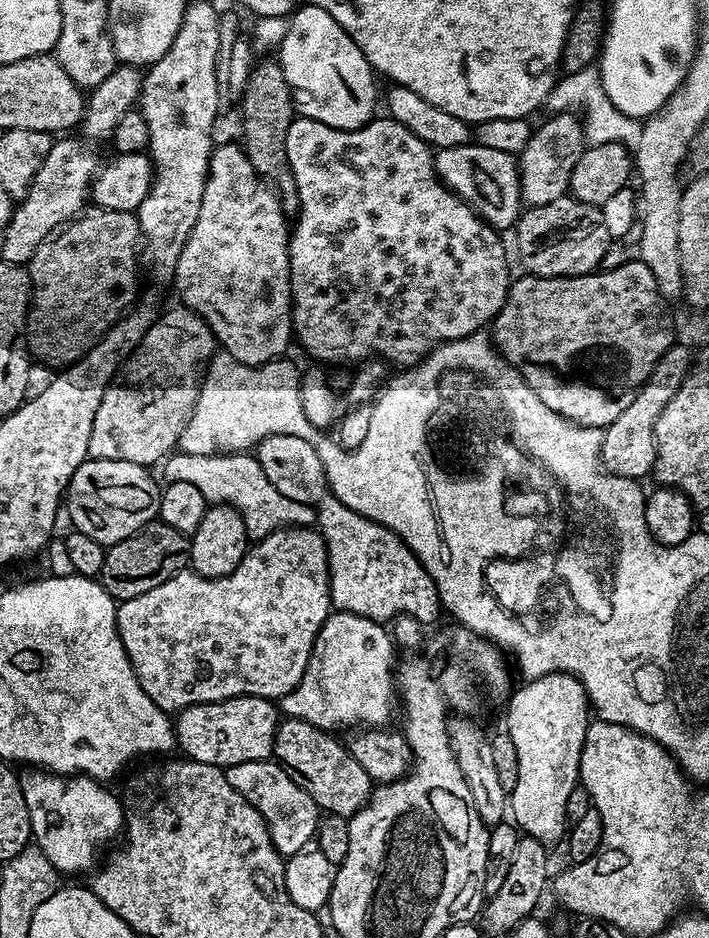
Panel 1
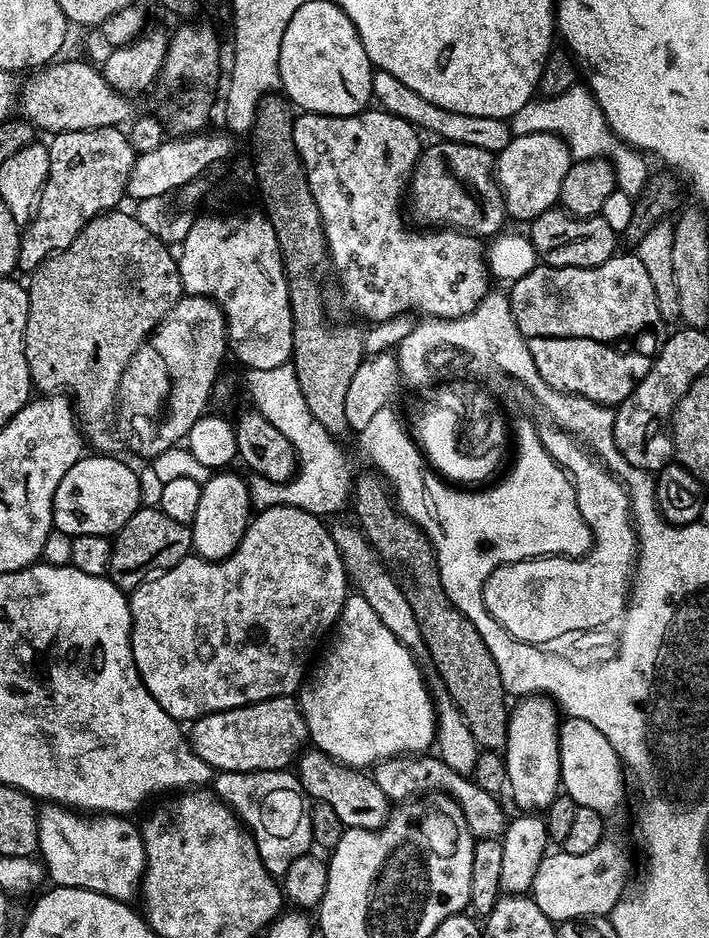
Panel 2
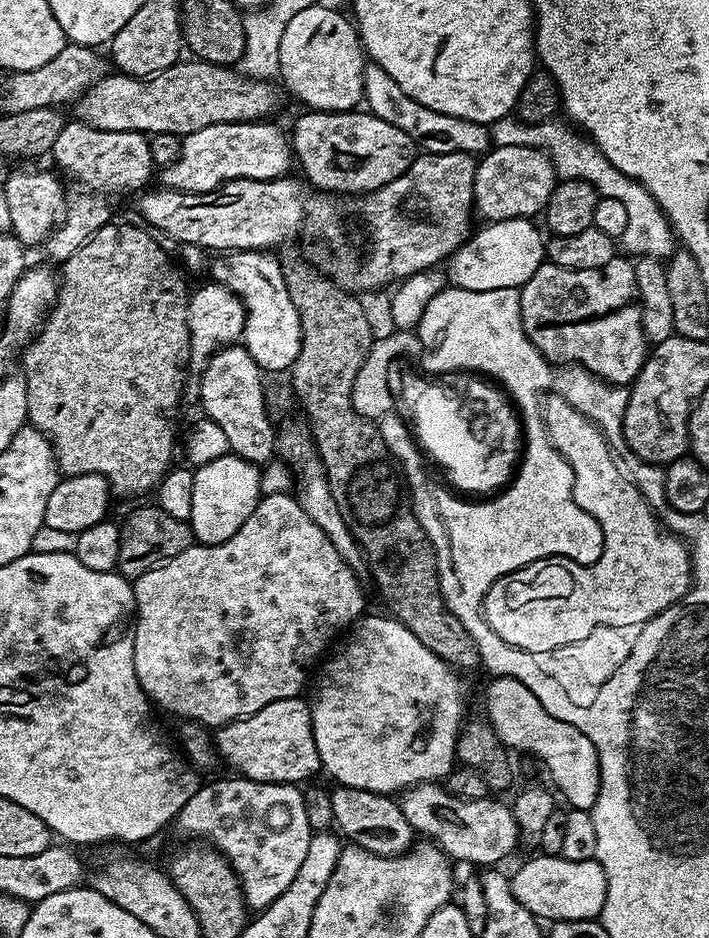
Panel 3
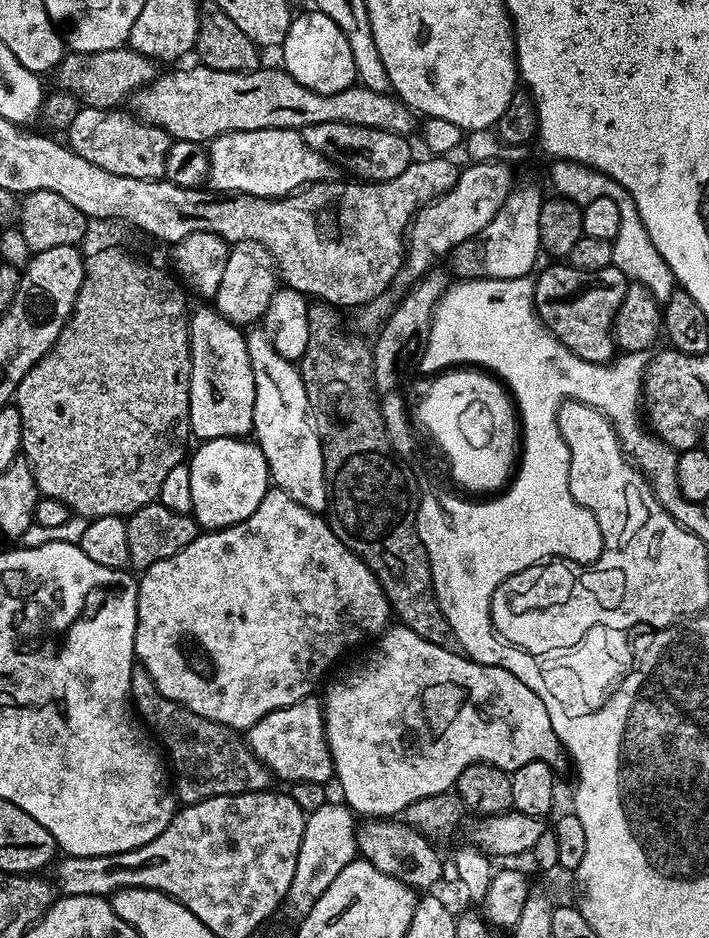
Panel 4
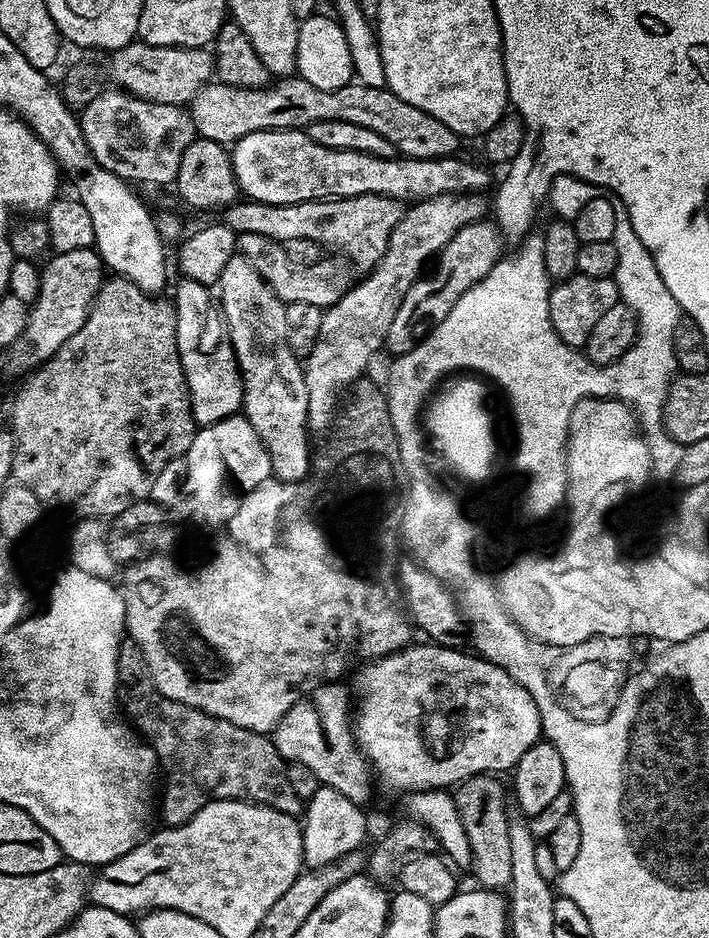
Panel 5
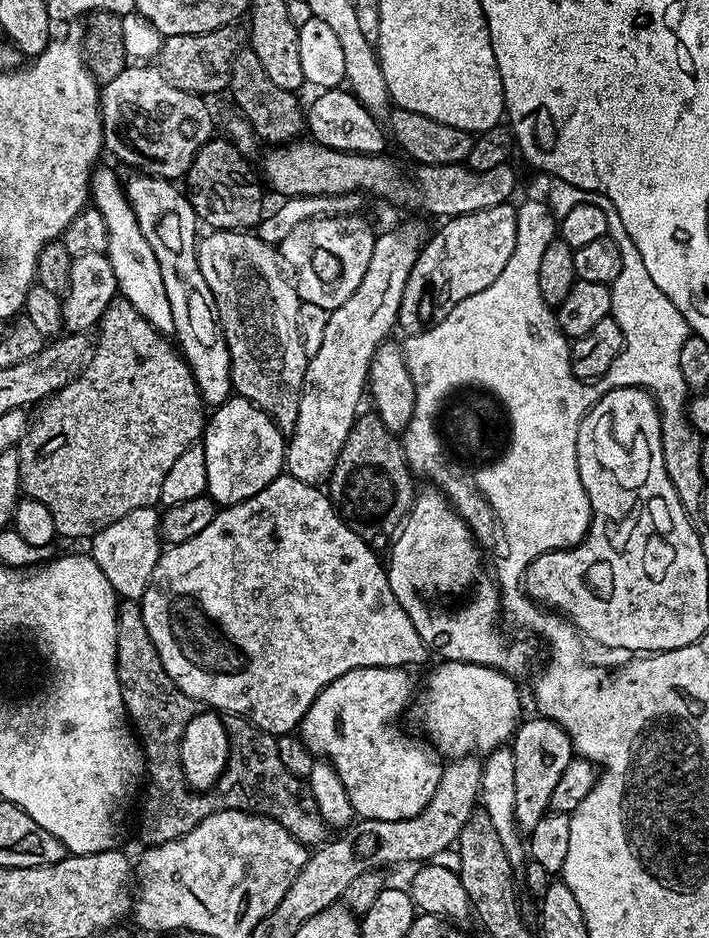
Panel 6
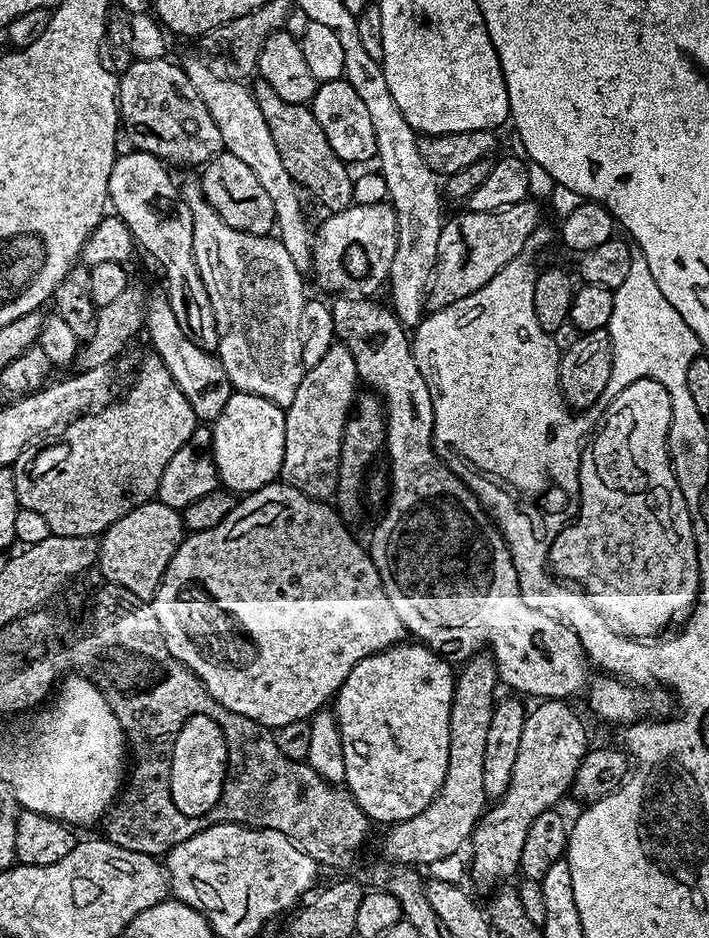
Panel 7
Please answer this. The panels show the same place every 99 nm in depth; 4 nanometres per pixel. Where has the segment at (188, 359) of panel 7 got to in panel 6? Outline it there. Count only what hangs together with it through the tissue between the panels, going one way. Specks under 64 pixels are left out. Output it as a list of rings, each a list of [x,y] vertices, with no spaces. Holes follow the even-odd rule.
[[[97,166],[92,169],[90,181],[91,207],[102,214],[106,220],[108,235],[108,251],[106,253],[110,266],[114,266],[114,278],[119,295],[150,322],[157,332],[174,333],[174,314],[170,311],[170,298],[166,298],[166,286],[162,282],[162,269],[158,266],[158,258],[154,258],[154,249],[146,242],[146,234],[142,234],[142,226],[138,226],[138,218],[134,218],[132,203],[122,180],[116,177],[112,168]]]

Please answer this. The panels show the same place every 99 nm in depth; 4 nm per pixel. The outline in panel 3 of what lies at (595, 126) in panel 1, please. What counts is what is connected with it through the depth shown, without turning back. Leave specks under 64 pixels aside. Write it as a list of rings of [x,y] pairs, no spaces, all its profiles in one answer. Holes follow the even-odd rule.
[[[507,116],[491,123],[491,141],[497,146],[530,146],[542,149],[548,153],[557,177],[560,180],[590,181],[598,193],[604,197],[617,198],[626,206],[626,234],[622,237],[622,248],[633,257],[655,256],[657,258],[671,257],[674,251],[674,233],[664,211],[656,204],[655,198],[642,187],[637,180],[623,174],[614,167],[613,163],[600,150],[595,143],[574,131],[569,123],[563,119],[553,118],[546,122],[528,124],[524,121]]]

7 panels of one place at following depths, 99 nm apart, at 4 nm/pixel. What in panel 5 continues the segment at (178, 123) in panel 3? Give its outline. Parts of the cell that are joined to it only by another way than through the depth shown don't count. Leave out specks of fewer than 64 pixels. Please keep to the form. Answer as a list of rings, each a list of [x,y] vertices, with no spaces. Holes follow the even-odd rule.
[[[298,74],[285,76],[262,88],[239,88],[213,82],[205,86],[190,105],[197,133],[205,140],[231,146],[246,134],[273,130],[306,130],[314,122],[341,120],[366,126],[374,134],[382,134],[396,147],[401,157],[413,160],[437,160],[457,155],[462,138],[444,120],[434,118],[426,110],[418,110],[410,102],[402,102],[391,88],[353,82],[338,90],[318,90]],[[276,83],[276,84],[275,84]]]

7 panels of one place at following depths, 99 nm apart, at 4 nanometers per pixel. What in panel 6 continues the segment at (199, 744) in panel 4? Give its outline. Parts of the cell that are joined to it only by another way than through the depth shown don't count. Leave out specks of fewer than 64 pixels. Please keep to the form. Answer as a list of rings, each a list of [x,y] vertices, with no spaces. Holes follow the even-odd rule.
[[[121,603],[118,608],[116,618],[116,673],[118,674],[118,682],[122,690],[122,698],[124,699],[124,709],[128,711],[129,721],[144,749],[144,759],[146,761],[146,792],[148,788],[148,797],[144,800],[144,809],[140,812],[140,840],[141,845],[151,846],[153,844],[165,844],[171,840],[176,840],[180,836],[184,836],[190,830],[194,830],[194,826],[198,826],[198,822],[202,822],[202,818],[206,818],[211,812],[221,812],[222,810],[238,810],[239,812],[253,812],[256,816],[265,816],[274,822],[278,822],[278,826],[282,826],[282,830],[286,830],[297,840],[298,843],[305,846],[319,846],[329,839],[330,828],[324,823],[322,814],[318,810],[318,806],[314,802],[312,792],[309,790],[307,783],[301,777],[290,774],[290,770],[286,770],[286,766],[282,766],[282,758],[278,758],[278,746],[276,745],[277,737],[270,732],[264,732],[257,724],[252,724],[243,716],[236,716],[232,712],[219,713],[222,726],[225,727],[226,734],[229,738],[228,760],[225,762],[225,768],[221,772],[221,776],[217,778],[217,782],[212,788],[203,794],[197,794],[195,791],[186,790],[186,783],[183,776],[183,766],[179,758],[180,736],[183,734],[184,726],[190,722],[198,711],[198,705],[194,698],[190,698],[186,694],[182,694],[182,690],[178,690],[178,686],[174,686],[174,682],[166,674],[166,670],[162,666],[162,658],[158,658],[158,650],[154,650],[154,642],[150,642],[150,634],[146,634],[146,626],[142,622],[142,614],[140,613],[139,603],[132,604]]]

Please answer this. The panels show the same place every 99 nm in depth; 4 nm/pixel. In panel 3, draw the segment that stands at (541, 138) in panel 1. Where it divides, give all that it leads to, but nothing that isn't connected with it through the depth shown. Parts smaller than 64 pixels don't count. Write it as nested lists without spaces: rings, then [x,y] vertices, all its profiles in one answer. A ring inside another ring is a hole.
[[[500,146],[479,157],[474,174],[474,212],[481,221],[536,218],[550,202],[558,177],[548,153],[530,146]]]

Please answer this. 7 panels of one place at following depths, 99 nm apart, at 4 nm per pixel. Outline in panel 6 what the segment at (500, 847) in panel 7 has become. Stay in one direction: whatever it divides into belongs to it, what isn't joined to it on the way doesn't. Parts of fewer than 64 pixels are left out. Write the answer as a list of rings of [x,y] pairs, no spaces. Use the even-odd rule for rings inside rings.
[[[525,719],[510,741],[514,754],[516,824],[524,834],[530,834],[549,811],[548,803],[554,794],[554,786],[558,786],[562,770],[566,770],[566,766],[574,759],[574,741],[568,737],[566,730],[552,720],[535,719]]]

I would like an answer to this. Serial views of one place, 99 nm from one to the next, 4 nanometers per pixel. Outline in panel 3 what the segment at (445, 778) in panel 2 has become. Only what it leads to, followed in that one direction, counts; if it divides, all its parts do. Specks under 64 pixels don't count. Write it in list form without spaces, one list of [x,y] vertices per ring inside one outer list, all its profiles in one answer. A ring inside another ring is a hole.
[[[425,782],[414,784],[404,789],[398,803],[402,814],[406,814],[406,822],[410,822],[413,833],[422,835],[436,844],[453,861],[465,860],[468,864],[488,864],[484,866],[500,866],[500,863],[521,843],[518,822],[514,818],[511,807],[500,800],[485,798],[483,800],[462,800],[449,791],[443,783]]]

